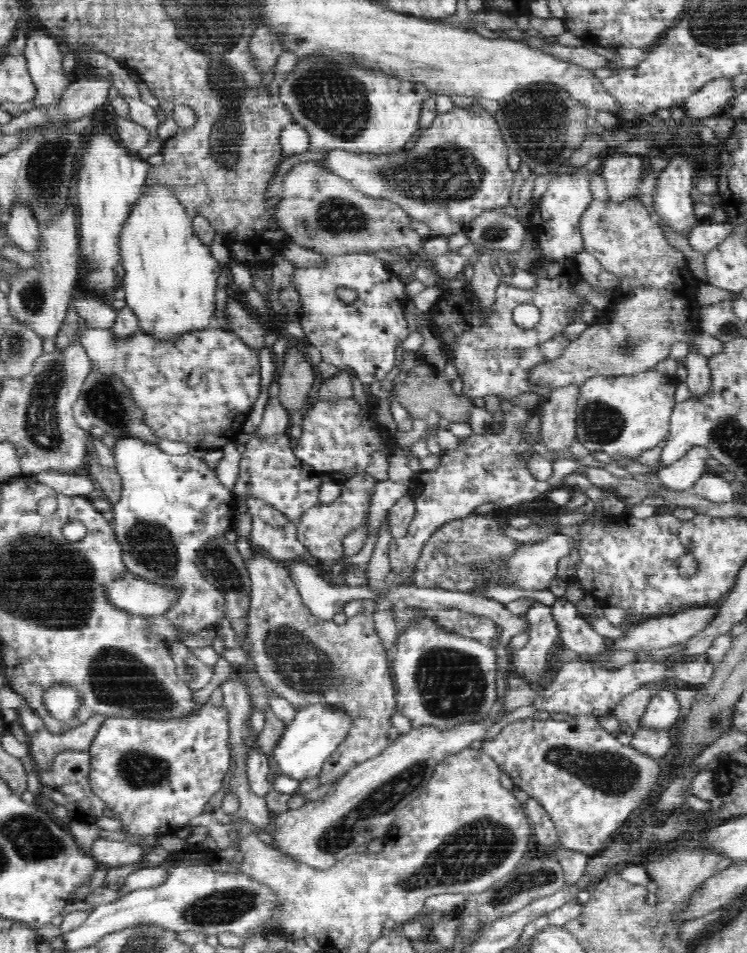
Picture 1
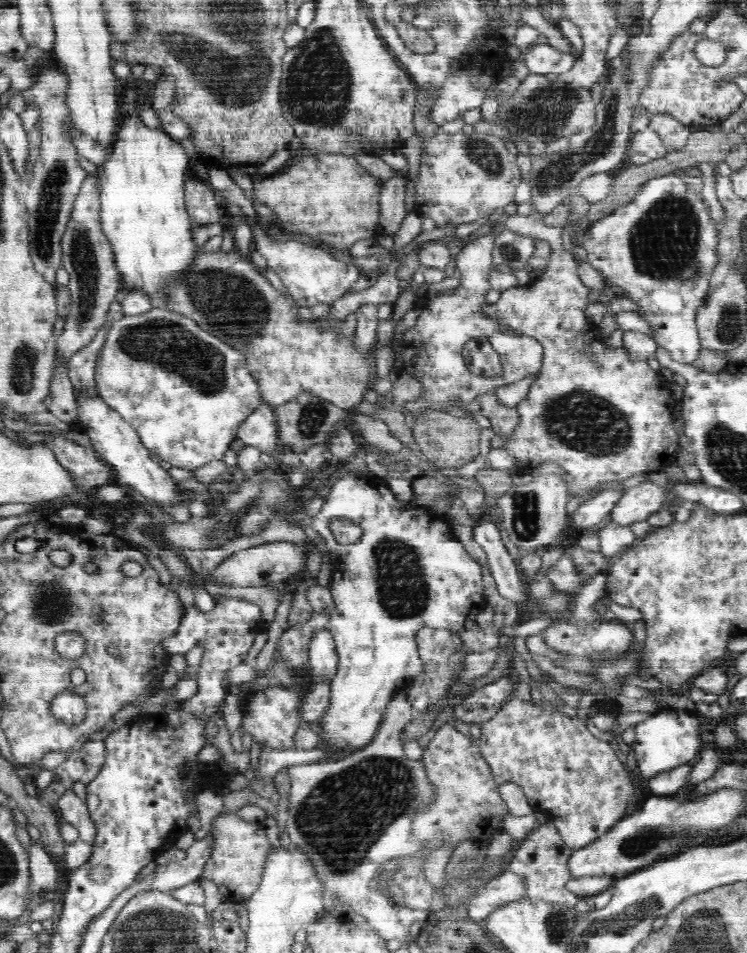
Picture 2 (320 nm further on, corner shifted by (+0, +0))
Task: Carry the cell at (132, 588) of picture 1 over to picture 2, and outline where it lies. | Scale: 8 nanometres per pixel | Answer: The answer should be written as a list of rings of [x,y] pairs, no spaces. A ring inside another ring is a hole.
[[[268,542],[261,546],[255,546],[236,551],[220,563],[214,571],[216,582],[222,582],[224,586],[268,586],[272,583],[282,583],[289,576],[304,570],[306,552],[309,546],[294,544],[294,542]]]

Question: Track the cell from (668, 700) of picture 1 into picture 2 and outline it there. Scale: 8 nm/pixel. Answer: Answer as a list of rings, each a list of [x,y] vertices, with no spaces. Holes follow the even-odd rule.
[[[660,709],[634,726],[635,743],[630,747],[631,761],[637,764],[642,780],[651,780],[658,772],[668,772],[680,764],[694,763],[703,750],[698,714]]]

